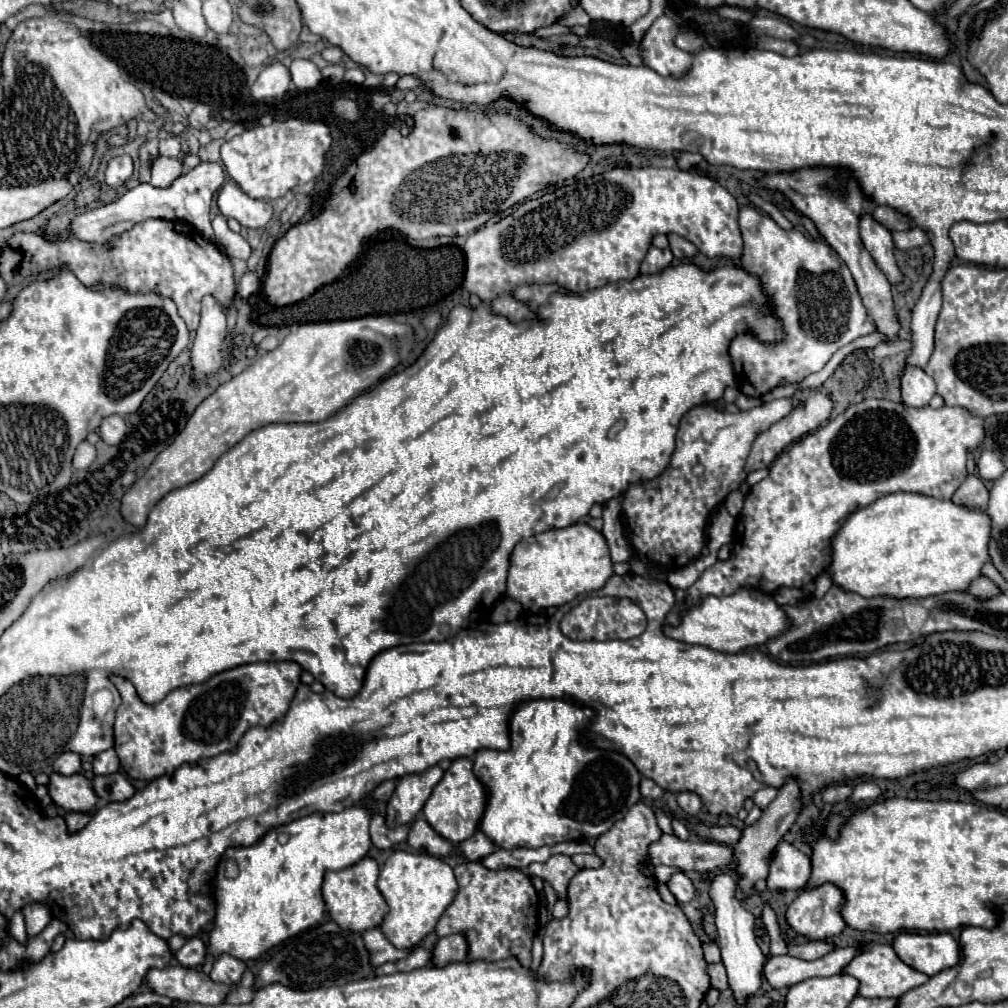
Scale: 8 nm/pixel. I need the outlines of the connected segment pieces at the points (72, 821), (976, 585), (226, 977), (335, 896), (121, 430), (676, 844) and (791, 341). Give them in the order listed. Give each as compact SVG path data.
M66 813L66 823L70 831L80 831L88 821L90 821L90 813Z
M980 575L978 579L974 579L974 583L970 583L970 587L966 591L970 591L970 595L974 595L974 599L994 599L1002 593L1002 589L986 575Z
M220 955L214 963L214 969L210 973L210 979L216 983L226 983L226 985L236 985L246 971L246 963L242 963L236 957L230 955Z
M362 857L358 863L340 871L328 871L322 883L322 897L330 917L348 931L366 931L378 927L384 915L388 913L388 905L382 893L378 891L376 881L378 881L378 863L372 857Z
M110 415L100 423L98 433L106 445L118 445L126 435L126 425L118 415Z
M662 835L650 845L648 861L652 865L670 865L678 871L716 871L734 861L732 849L722 843L682 841L676 835Z
M744 207L740 211L740 231L744 239L744 253L742 253L742 267L750 273L760 275L764 291L774 301L774 311L782 319L786 329L786 341L778 343L774 347L762 345L752 335L738 335L730 343L730 357L736 371L736 383L738 389L746 397L762 397L774 387L780 385L792 385L808 377L810 373L822 371L822 367L830 361L830 357L840 349L850 345L862 335L868 335L874 331L874 323L868 317L866 307L862 305L860 293L856 289L854 277L850 275L846 263L836 255L836 251L826 243L814 243L806 235L802 235L796 229L782 229L778 223L774 223L770 217L760 215L754 207Z

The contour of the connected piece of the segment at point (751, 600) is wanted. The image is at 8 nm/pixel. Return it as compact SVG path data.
M742 587L734 595L728 597L706 597L700 607L682 607L682 623L678 627L664 625L664 633L672 639L704 645L722 653L740 653L748 647L760 647L770 639L784 635L790 629L790 619L786 611L774 601L772 595L762 593L758 589Z

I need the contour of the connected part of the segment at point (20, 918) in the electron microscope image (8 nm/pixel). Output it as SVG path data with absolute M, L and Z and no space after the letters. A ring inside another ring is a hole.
M21 911L16 912L12 917L9 926L9 933L21 945L26 946L28 936L26 933L25 919Z

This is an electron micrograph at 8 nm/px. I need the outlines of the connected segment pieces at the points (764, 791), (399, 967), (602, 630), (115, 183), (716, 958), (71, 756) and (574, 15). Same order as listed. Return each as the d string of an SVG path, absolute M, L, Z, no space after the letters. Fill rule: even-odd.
M762 787L760 791L754 793L754 803L756 803L760 809L764 809L764 807L776 797L776 793L778 793L776 787Z
M416 947L412 949L412 953L406 959L394 961L394 963L384 963L380 967L376 967L376 975L392 975L392 973L400 973L400 971L414 971L420 967L426 967L430 961L430 951L424 947Z
M586 597L580 605L576 605L572 611L568 611L562 617L560 631L574 641L582 641L582 639L624 641L624 639L638 637L642 635L642 631L646 631L646 615L632 599L626 597Z
M122 155L122 157L114 157L110 159L108 163L108 169L106 169L106 183L110 187L120 187L124 185L132 175L132 159L128 155Z
M702 941L704 958L708 963L718 963L721 961L721 952L717 944Z
M66 751L52 763L52 769L60 775L74 775L80 771L80 757L72 751Z
M574 7L574 11L570 11L564 19L560 19L560 23L568 23L568 25L590 25L591 19L580 7ZM574 21L574 23L572 23Z

